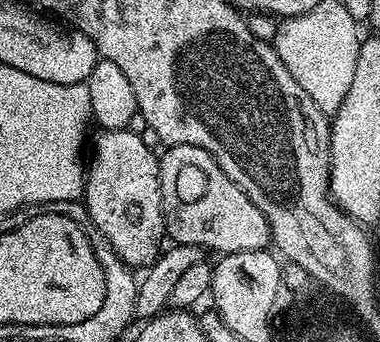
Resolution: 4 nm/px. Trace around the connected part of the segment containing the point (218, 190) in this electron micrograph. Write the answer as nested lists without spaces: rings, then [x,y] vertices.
[[[176,145],[175,147],[167,146],[166,152],[161,152],[160,162],[158,165],[158,180],[162,186],[162,212],[166,218],[166,235],[173,240],[174,243],[187,243],[188,245],[196,245],[205,249],[207,252],[218,251],[217,253],[225,253],[231,255],[237,251],[261,251],[271,246],[270,226],[260,209],[256,209],[256,205],[252,205],[252,201],[234,184],[231,179],[224,173],[224,169],[220,169],[220,165],[216,165],[216,161],[204,149],[196,149],[196,145]]]

